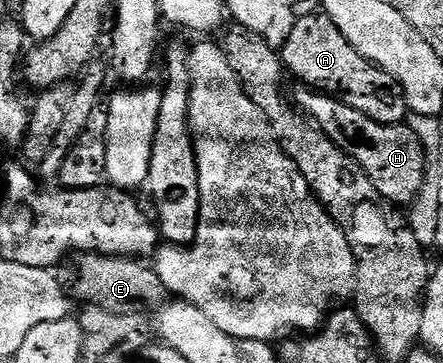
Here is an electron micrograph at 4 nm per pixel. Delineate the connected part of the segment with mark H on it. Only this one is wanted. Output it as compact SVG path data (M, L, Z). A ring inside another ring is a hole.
M297 86L291 100L304 115L308 116L318 128L343 150L371 178L375 190L384 200L394 206L409 206L423 186L426 171L426 156L419 138L405 122L399 124L380 124L336 100L333 96L316 91L308 86Z

